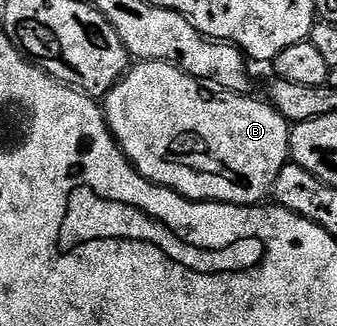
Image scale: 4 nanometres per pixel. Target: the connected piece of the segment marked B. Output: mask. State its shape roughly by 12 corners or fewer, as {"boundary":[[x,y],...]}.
{"boundary":[[159,60],[104,97],[135,170],[261,205],[290,160],[269,102]]}

